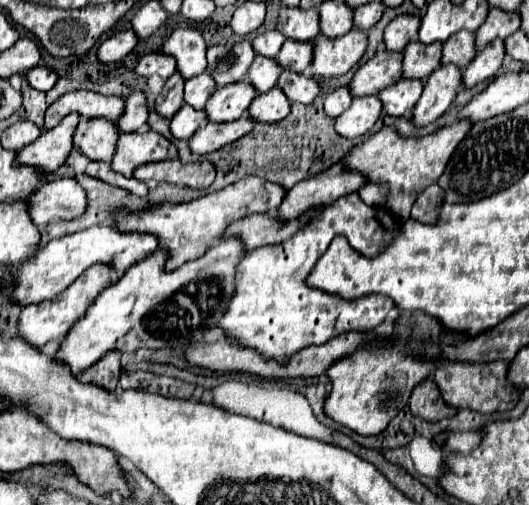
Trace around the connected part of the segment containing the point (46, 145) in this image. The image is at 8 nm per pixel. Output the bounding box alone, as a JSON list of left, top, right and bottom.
[18,113,80,173]

